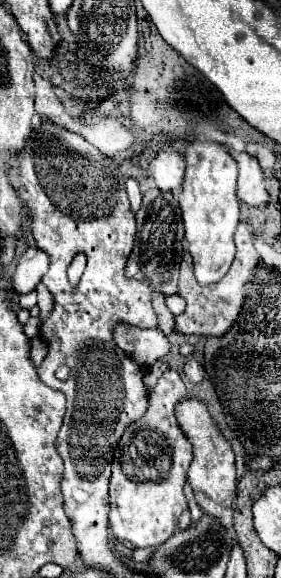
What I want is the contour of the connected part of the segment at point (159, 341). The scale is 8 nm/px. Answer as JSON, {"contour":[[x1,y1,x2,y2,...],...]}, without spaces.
{"contour":[[117,323,113,329,113,339,117,347,121,347,141,367,147,367,153,361,165,357,171,347,161,331,129,327,127,323]]}

